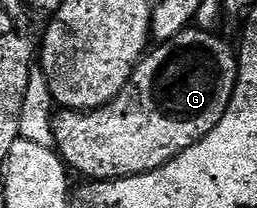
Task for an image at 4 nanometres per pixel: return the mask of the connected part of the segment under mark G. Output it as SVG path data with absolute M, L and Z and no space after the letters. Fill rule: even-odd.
M192 26L155 47L135 65L121 94L117 94L117 98L105 106L90 110L63 108L56 111L51 120L54 149L72 173L80 172L87 176L83 178L91 182L149 174L177 158L177 154L189 150L189 146L201 142L201 138L205 138L205 134L209 134L209 130L221 122L221 114L229 110L229 102L239 77L239 57L233 44L231 48L229 41L211 32L202 32L198 26Z

